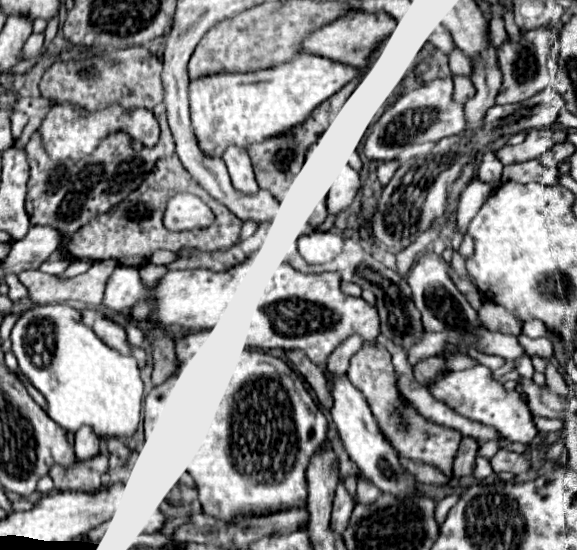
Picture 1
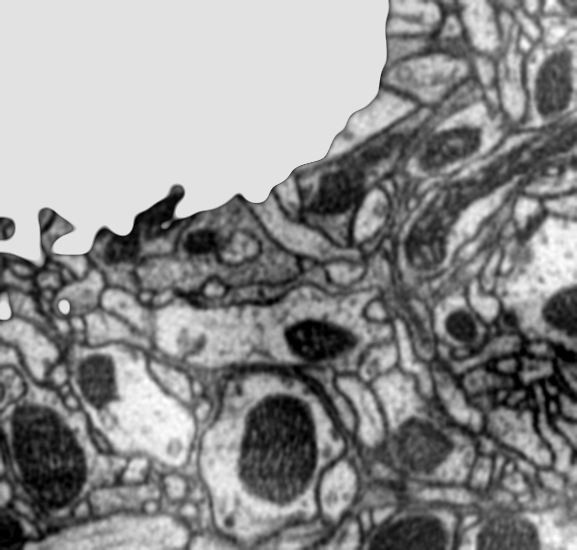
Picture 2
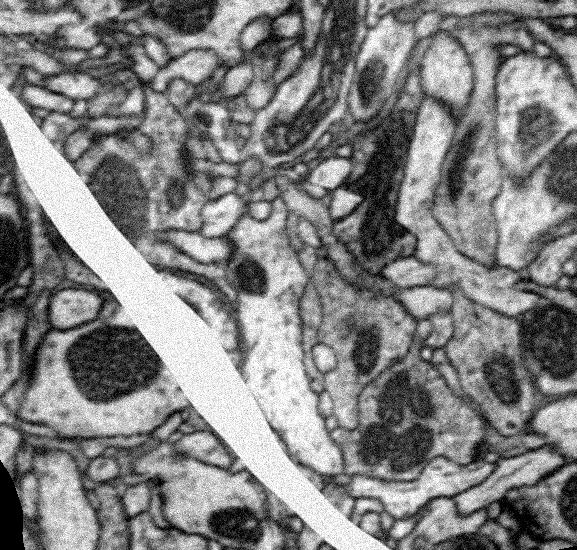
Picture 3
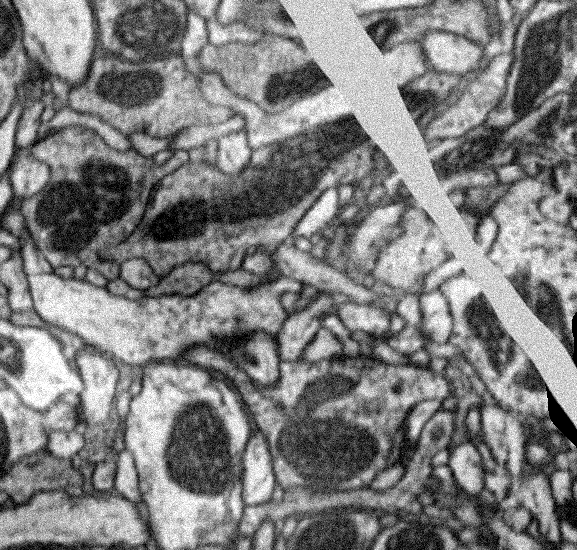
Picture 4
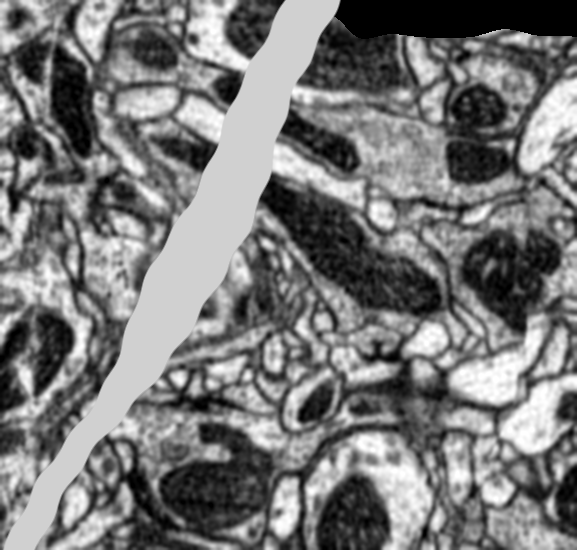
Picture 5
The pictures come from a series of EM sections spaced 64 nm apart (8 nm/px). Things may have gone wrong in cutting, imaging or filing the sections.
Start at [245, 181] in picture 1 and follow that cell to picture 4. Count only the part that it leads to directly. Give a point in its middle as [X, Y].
[233, 151]

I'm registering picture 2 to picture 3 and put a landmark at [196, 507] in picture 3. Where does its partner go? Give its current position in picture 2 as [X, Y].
[116, 411]

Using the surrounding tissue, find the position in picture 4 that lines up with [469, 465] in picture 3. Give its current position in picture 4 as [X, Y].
[36, 145]

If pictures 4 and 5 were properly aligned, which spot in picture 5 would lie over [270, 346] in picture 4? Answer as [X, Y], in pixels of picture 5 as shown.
[291, 402]

